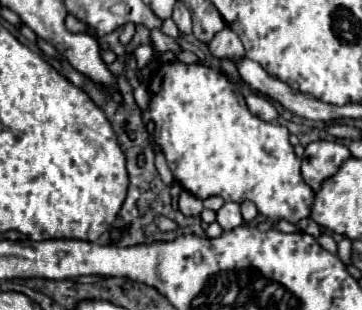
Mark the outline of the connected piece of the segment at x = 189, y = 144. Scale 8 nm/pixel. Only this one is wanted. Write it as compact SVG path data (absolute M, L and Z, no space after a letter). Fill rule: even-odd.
M181 61L161 63L151 75L149 93L151 111L143 113L143 121L155 121L155 145L161 145L173 177L185 191L193 193L199 199L221 195L225 201L235 203L253 201L257 205L257 211L273 221L287 219L291 223L297 223L311 213L315 193L301 177L301 161L297 159L289 143L287 127L279 123L265 123L259 117L251 115L243 95L239 93L239 87L227 81L225 75L205 65L185 65Z

